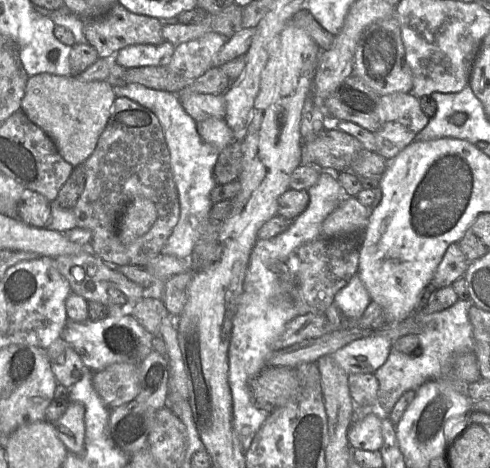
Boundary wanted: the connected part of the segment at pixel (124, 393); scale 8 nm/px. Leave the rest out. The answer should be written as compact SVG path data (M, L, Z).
M114 363L93 374L93 387L108 408L113 409L135 399L139 392L139 365Z

